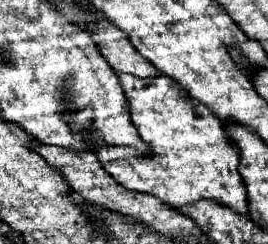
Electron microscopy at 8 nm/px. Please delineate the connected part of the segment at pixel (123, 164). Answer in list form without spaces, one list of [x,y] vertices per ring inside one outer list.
[[[120,74],[120,84],[130,104],[132,124],[138,128],[140,138],[150,144],[150,156],[138,158],[132,148],[106,148],[100,136],[96,136],[98,144],[94,144],[94,152],[106,172],[124,188],[152,194],[174,210],[206,198],[220,202],[236,214],[246,214],[246,186],[238,174],[240,154],[228,136],[226,124],[202,104],[190,100],[186,90],[168,76],[136,78]]]

